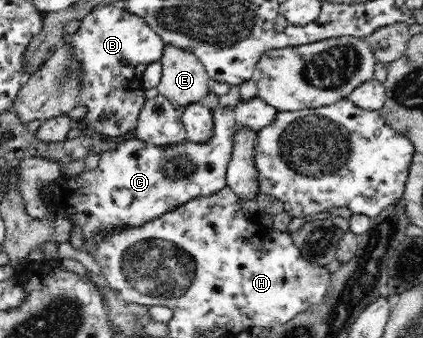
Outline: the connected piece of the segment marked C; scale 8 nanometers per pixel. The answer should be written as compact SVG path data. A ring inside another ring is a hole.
M252 97L248 101L240 100L232 109L218 106L212 110L213 134L205 142L192 142L192 140L182 140L179 144L172 145L152 145L138 138L124 139L115 148L100 154L99 164L95 169L83 171L80 174L70 177L56 178L49 184L40 188L42 199L49 201L50 213L68 217L72 226L80 227L84 241L87 243L86 253L90 253L90 245L96 241L98 233L110 233L110 231L121 228L140 228L150 221L159 219L166 211L172 211L196 197L202 195L212 195L218 193L220 189L227 186L226 173L228 163L232 159L234 151L234 138L232 135L238 131L240 125L245 125L249 129L258 131L274 121L277 109L268 105L267 101L260 97Z

